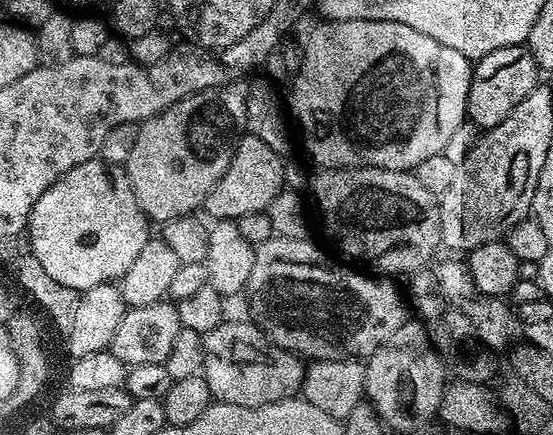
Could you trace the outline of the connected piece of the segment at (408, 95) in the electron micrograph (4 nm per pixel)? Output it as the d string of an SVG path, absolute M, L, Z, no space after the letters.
M354 19L353 21L329 21L320 23L320 26L312 33L312 38L306 41L304 45L304 62L299 73L295 74L294 81L296 86L292 89L292 105L296 108L296 117L300 120L300 129L304 132L304 145L308 148L308 153L317 161L317 166L327 167L330 169L346 169L349 167L363 167L373 165L379 169L402 169L405 171L415 170L422 163L422 159L430 159L430 155L438 155L445 152L453 144L458 127L468 117L468 103L472 96L472 79L474 76L474 65L470 60L467 52L463 48L455 45L448 45L444 41L433 37L431 33L425 33L423 29L416 29L413 25L407 25L402 21L378 21L375 19Z

